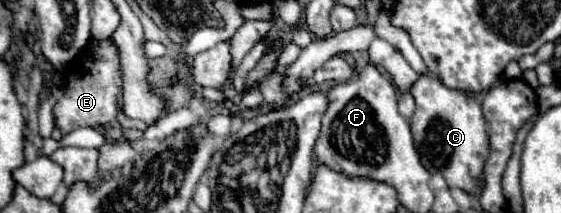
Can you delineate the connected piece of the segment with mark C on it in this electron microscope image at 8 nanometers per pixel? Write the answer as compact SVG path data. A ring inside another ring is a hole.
M432 74L420 76L410 88L416 110L410 118L414 144L420 154L422 166L436 174L440 172L448 188L460 188L468 194L478 194L482 188L482 170L488 158L488 134L482 106L460 90L446 88Z

